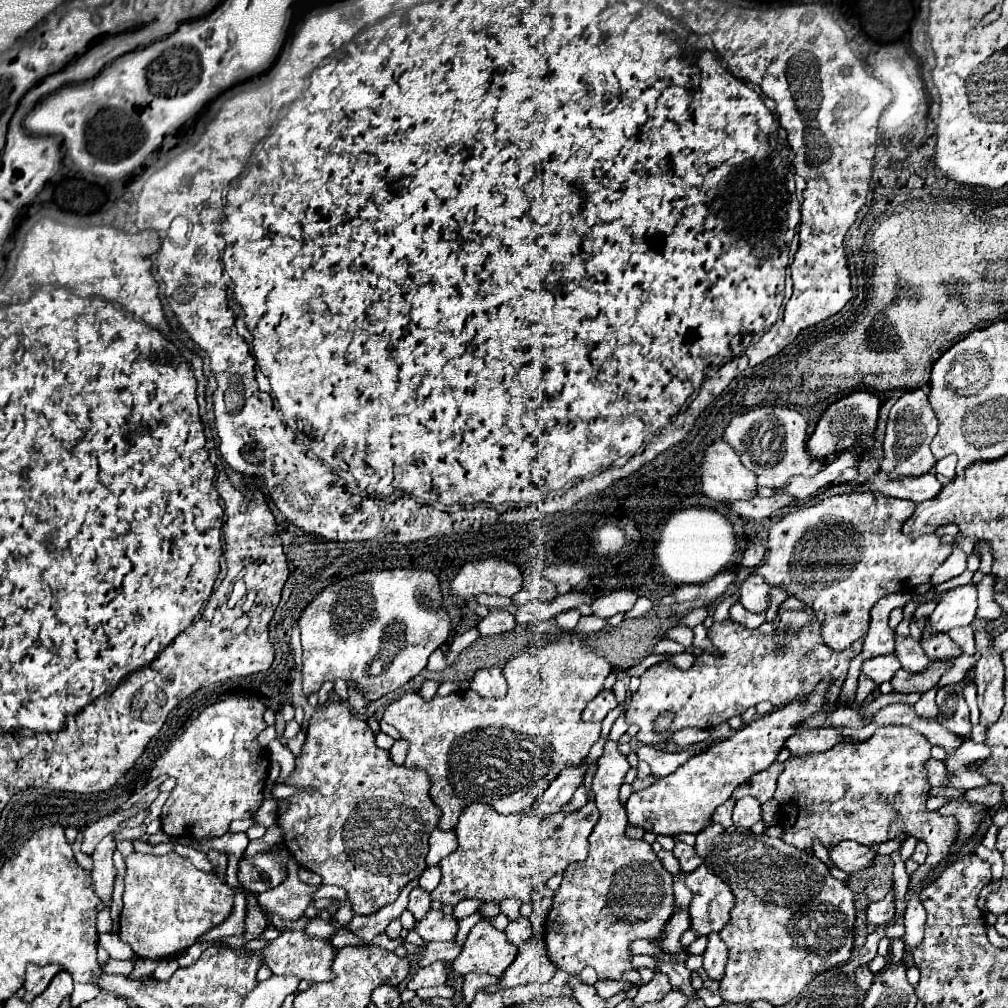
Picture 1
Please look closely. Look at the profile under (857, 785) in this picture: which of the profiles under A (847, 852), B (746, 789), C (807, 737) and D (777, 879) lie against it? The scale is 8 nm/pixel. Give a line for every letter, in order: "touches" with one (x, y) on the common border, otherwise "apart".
A: touches (849, 839)
B: touches (776, 779)
C: touches (819, 751)
D: touches (794, 846)

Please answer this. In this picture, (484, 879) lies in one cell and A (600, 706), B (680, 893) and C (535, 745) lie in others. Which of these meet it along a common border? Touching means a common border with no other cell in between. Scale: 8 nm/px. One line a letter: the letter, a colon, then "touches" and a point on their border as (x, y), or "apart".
A: apart
B: apart
C: touches (488, 805)

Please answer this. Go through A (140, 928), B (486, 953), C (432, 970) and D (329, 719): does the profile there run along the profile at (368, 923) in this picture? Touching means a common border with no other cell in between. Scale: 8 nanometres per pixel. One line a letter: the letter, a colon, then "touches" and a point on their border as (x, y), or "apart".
A: apart
B: apart
C: apart
D: touches (387, 903)

